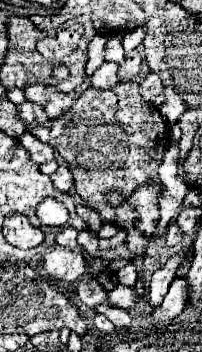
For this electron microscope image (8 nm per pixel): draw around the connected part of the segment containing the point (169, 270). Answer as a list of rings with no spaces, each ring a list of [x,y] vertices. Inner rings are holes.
[[[186,250],[180,252],[180,254],[176,254],[176,256],[172,256],[172,258],[162,266],[162,270],[156,270],[156,272],[152,274],[150,286],[148,286],[148,304],[150,304],[152,308],[160,306],[160,302],[164,300],[164,296],[166,296],[166,292],[168,292],[168,288],[170,288],[170,282],[172,282],[172,278],[174,278],[176,270],[180,268],[180,262],[184,260],[184,254],[186,254]]]

